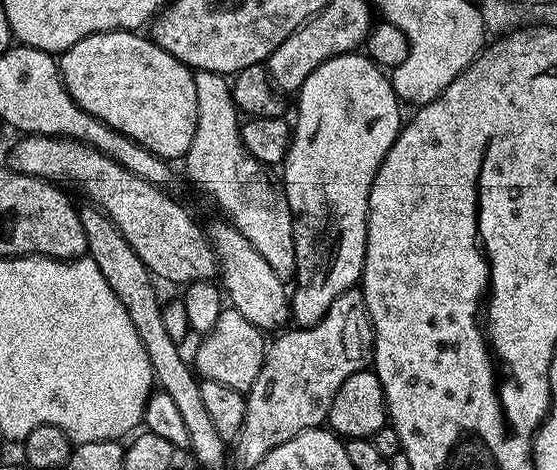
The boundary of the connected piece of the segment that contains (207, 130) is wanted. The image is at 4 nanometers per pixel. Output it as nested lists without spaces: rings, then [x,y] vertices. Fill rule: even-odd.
[[[194,71],[196,85],[196,133],[192,137],[192,145],[186,150],[184,164],[186,175],[212,199],[225,213],[225,218],[237,227],[248,241],[252,241],[252,249],[264,257],[264,262],[270,266],[272,273],[283,281],[293,280],[296,276],[296,237],[294,236],[294,215],[286,200],[286,192],[277,182],[274,183],[266,176],[267,168],[252,158],[242,144],[242,137],[237,126],[222,127],[222,123],[237,124],[240,119],[239,110],[230,92],[231,80],[220,73],[211,71]]]

